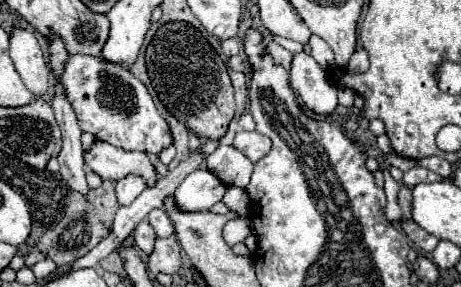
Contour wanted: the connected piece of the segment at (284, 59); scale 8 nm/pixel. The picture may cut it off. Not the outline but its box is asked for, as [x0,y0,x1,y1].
[267,43,293,71]

